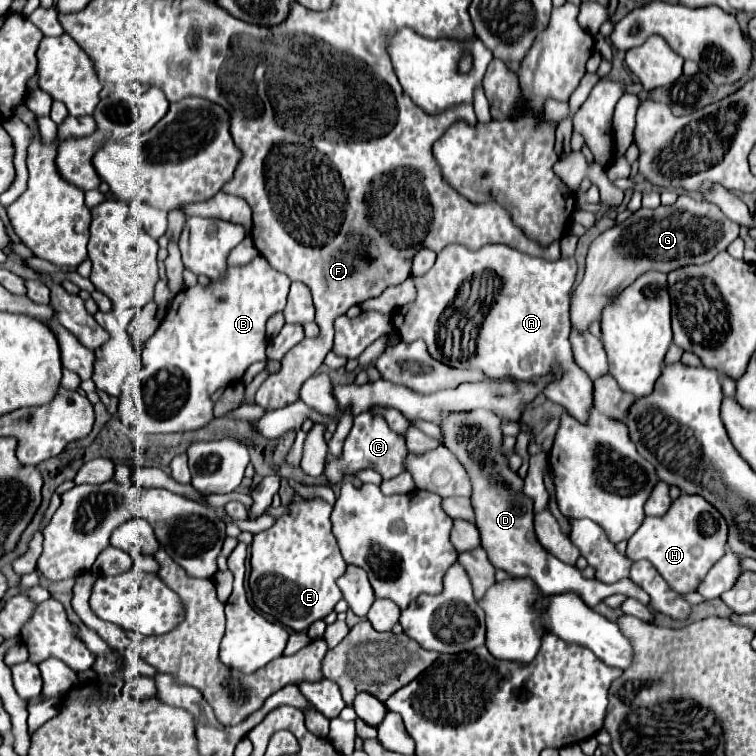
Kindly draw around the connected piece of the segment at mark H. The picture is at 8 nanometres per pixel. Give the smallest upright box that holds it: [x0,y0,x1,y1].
[626,494,728,594]

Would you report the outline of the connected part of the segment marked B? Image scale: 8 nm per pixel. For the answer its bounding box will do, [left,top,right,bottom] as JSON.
[116,256,288,434]

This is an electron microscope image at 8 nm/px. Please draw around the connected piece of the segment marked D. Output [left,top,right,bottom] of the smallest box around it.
[444,410,648,608]

